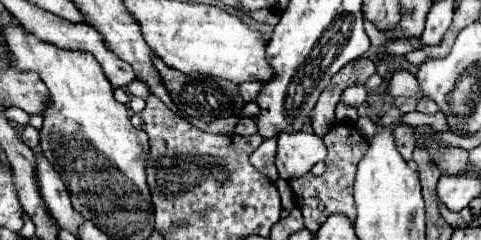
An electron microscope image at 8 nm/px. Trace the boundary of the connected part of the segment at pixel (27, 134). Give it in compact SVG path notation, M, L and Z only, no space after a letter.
M26 126L20 138L22 138L22 142L28 144L30 148L36 148L36 146L40 144L40 134L38 134L38 130L34 130L32 126Z

